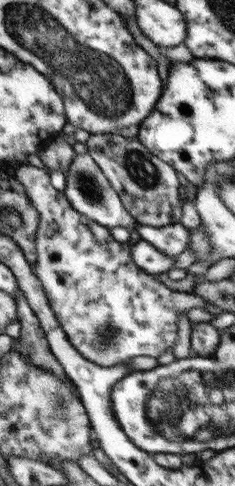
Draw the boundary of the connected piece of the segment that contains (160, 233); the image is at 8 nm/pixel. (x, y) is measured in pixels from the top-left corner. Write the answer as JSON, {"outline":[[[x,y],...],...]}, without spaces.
{"outline":[[[137,222],[133,229],[137,230],[140,239],[148,241],[163,255],[175,258],[188,249],[190,231],[182,223],[167,224],[159,227],[143,225]]]}

